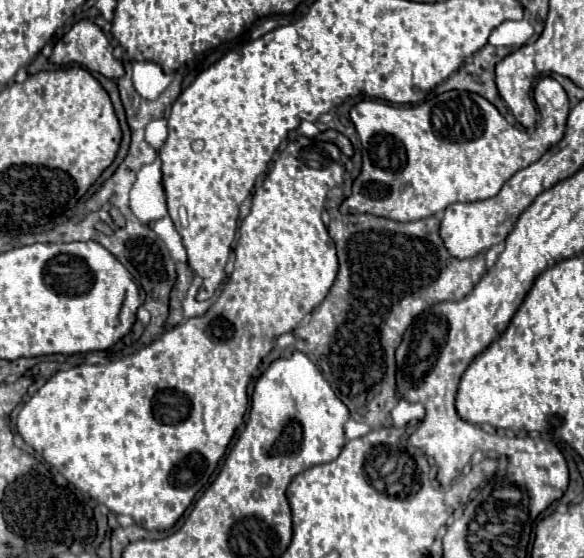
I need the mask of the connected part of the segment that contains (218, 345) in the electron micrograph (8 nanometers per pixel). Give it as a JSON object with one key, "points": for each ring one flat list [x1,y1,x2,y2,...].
{"points":[[296,136,294,140,290,140,284,150,280,152,274,168,268,172,268,176,262,180,262,184,256,188,254,196,252,196,252,206,250,206,250,214,242,220,240,224,240,238,238,244,234,248,234,270,228,278,228,282,224,284,220,296,216,298,216,302,208,308,206,314,198,316,198,318,190,318,178,326,174,326,172,330,164,332,158,340,154,340,150,346,142,348,136,354,130,354,122,360,116,362,108,362,108,364,80,364,74,366,70,370,64,372,56,372,20,410,18,418,16,418,16,430,22,436,22,440,34,448,36,452,40,452,48,464,52,464,54,468,60,470,60,474,74,484,80,492,90,494,92,500,96,500,98,504,104,504,110,508,110,512,114,514,126,514,132,516,134,522,146,530,170,530,176,520,184,514,184,510,192,504,194,496,210,484,210,476,214,472,214,468,218,466,218,460,224,456,226,446,230,444,236,428,242,424,246,406,248,406,248,382,252,372,258,368,258,364,262,362,262,358,274,348,274,340,286,332,292,332,300,320,312,312,316,306,322,304,322,300,326,298,332,282,336,278,338,272,338,258,336,258,336,246,322,222,322,208,326,202,326,194,334,188,342,184,342,174,344,174,344,166,340,162,340,150,338,146,334,146,332,142,320,142,320,140,310,140,306,136]]}

